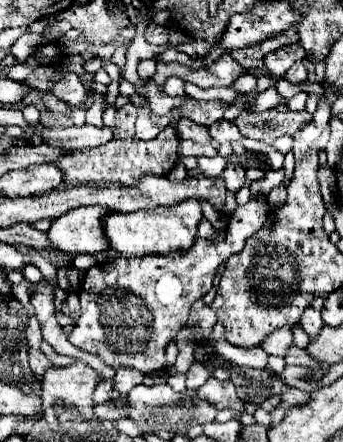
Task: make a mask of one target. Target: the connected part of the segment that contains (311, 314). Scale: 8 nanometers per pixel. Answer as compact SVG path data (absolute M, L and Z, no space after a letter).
M306 309L306 313L302 315L302 321L300 321L300 327L308 333L308 337L316 337L322 329L324 321L320 317L320 313L316 309Z

